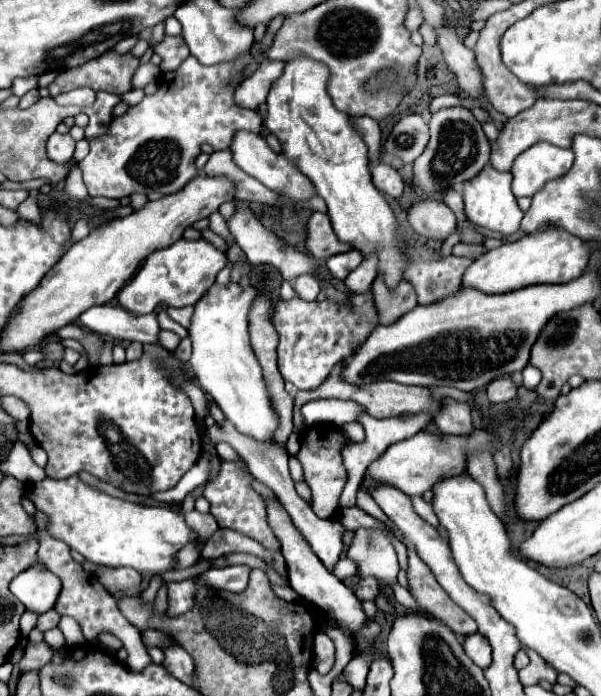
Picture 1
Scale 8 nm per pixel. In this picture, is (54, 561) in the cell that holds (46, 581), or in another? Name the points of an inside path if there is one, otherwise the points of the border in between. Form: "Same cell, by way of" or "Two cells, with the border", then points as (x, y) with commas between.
Two cells, with the border (38, 562), (44, 565), (50, 572), (56, 574), (61, 580), (62, 589), (54, 609)

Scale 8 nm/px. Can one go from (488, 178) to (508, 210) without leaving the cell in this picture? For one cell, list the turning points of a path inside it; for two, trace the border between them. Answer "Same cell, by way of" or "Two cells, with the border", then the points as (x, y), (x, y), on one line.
Same cell, by way of (498, 192)

